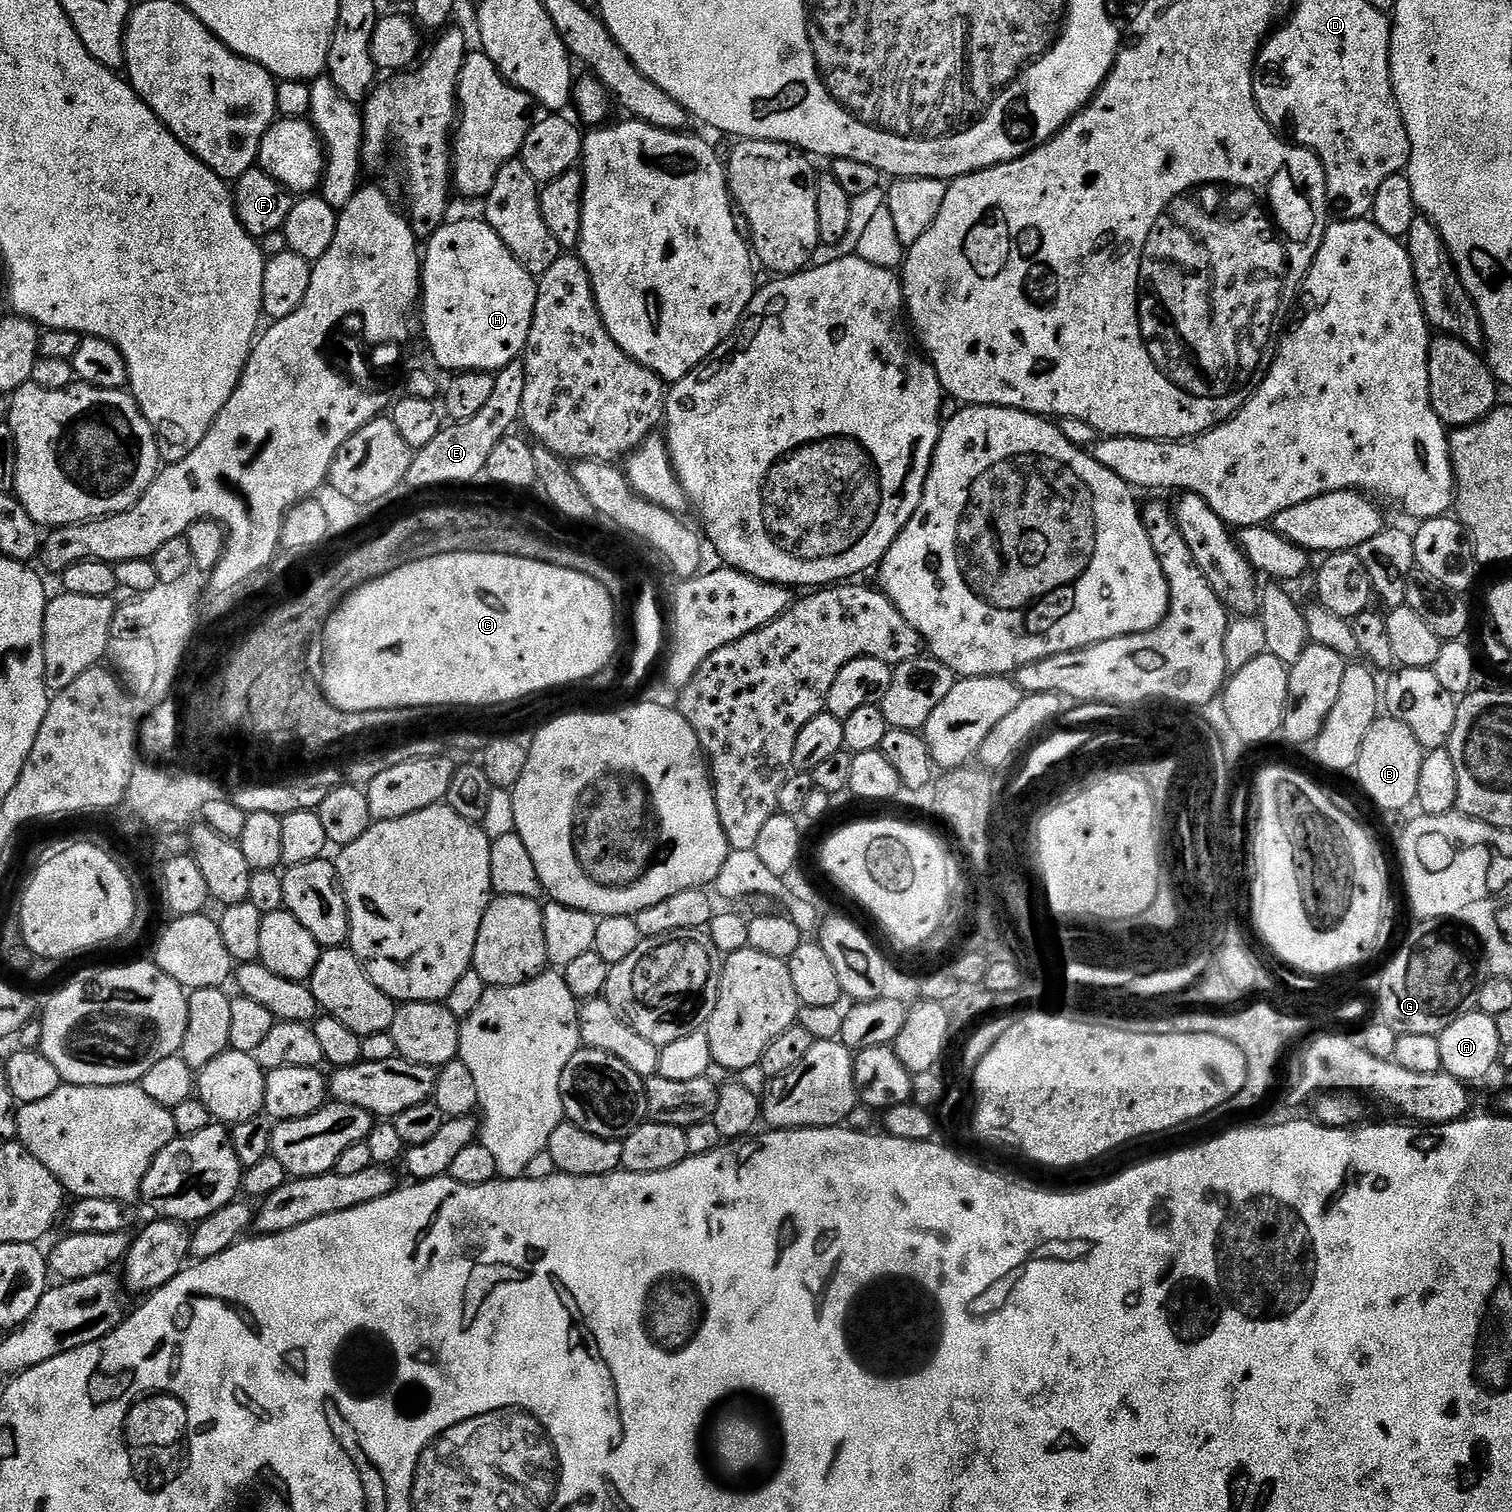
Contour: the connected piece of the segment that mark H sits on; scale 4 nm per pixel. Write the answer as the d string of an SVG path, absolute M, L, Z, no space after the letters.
M483 219L477 220L456 220L445 222L440 225L439 230L433 236L427 237L425 247L422 252L422 271L420 273L420 286L422 289L422 308L424 304L424 336L428 339L428 348L432 351L432 356L444 368L449 368L449 373L457 372L491 372L493 374L500 371L509 364L511 360L517 359L523 353L528 335L532 329L532 319L534 318L534 306L536 305L537 277L530 275L506 250L506 242L498 238L498 234Z

